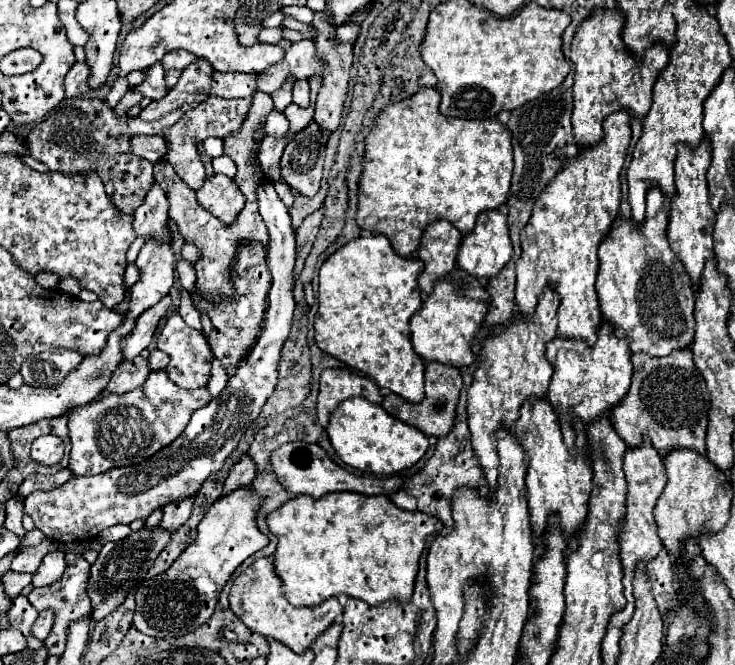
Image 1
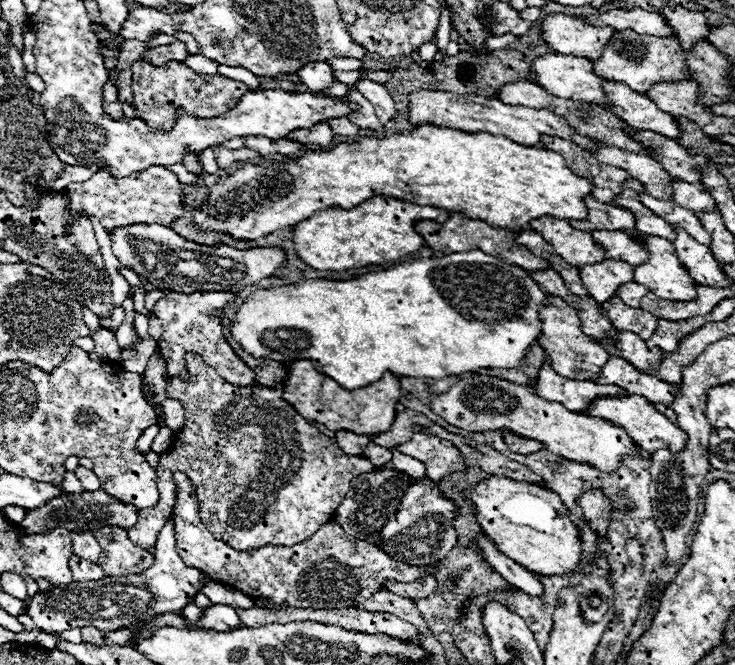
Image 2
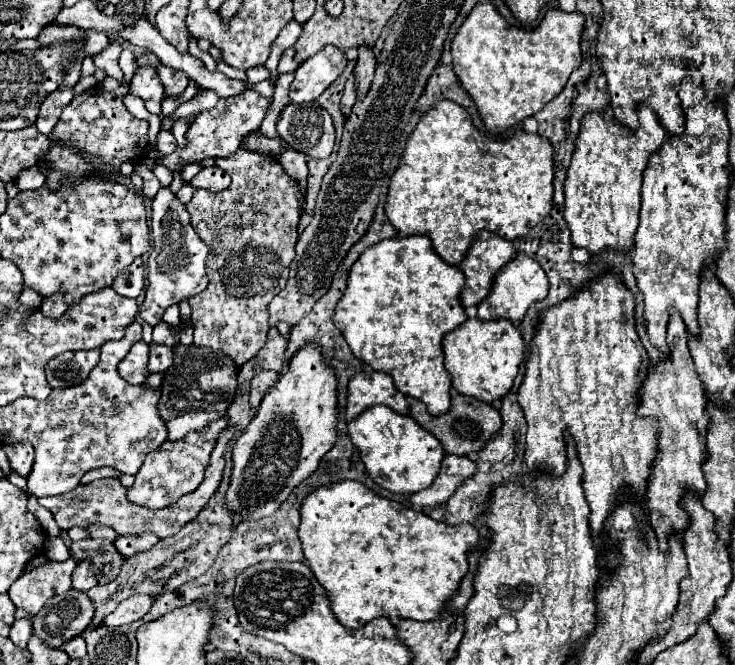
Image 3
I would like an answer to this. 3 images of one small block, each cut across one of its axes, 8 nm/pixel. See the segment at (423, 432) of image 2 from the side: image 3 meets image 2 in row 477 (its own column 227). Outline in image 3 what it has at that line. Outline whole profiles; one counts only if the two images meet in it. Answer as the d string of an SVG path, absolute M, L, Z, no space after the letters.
M228 426L226 432L220 432L218 442L216 442L216 452L212 452L212 460L206 472L204 482L200 484L198 490L184 494L184 498L180 498L176 504L170 504L166 508L160 510L150 510L150 508L140 508L140 504L132 504L126 496L126 490L120 480L112 478L112 480L98 480L98 482L90 482L90 484L80 484L78 488L74 488L72 492L60 494L60 496L44 496L40 498L40 506L48 508L54 514L54 520L58 522L58 526L62 530L70 530L72 526L80 526L86 528L90 524L104 524L114 528L120 536L136 536L140 532L154 532L158 538L168 538L174 536L186 522L194 520L198 516L198 512L208 504L208 500L212 498L212 494L216 492L220 478L222 478L222 470L224 470L224 452L228 442L236 436L238 426Z

